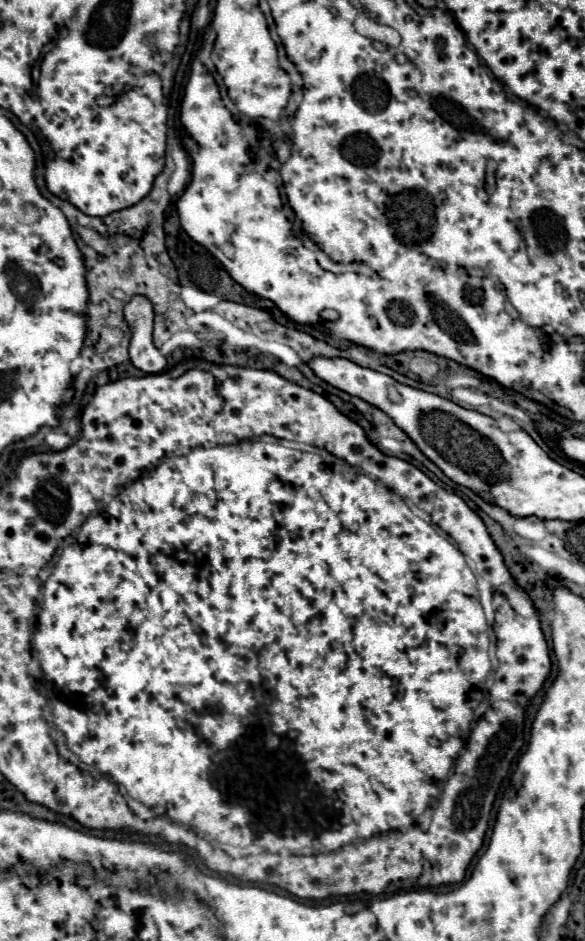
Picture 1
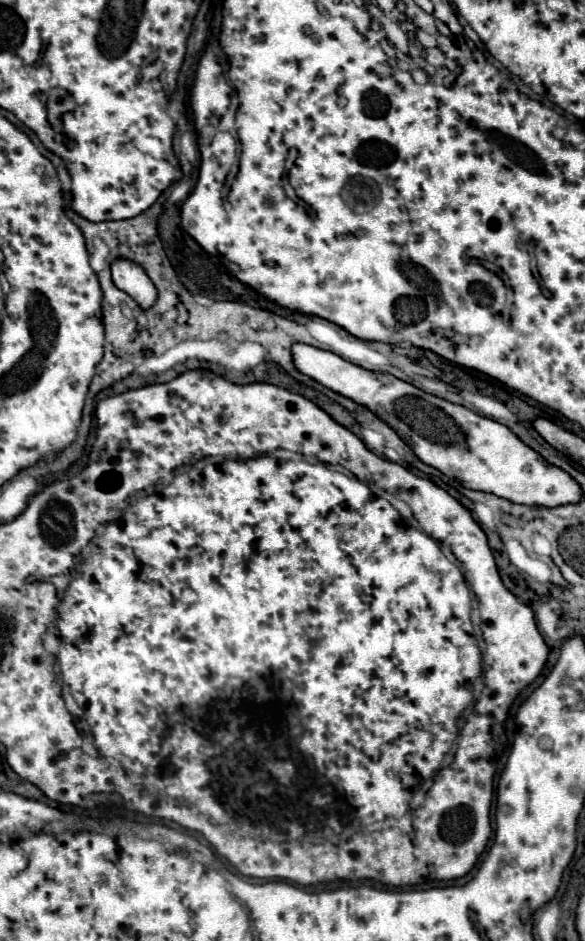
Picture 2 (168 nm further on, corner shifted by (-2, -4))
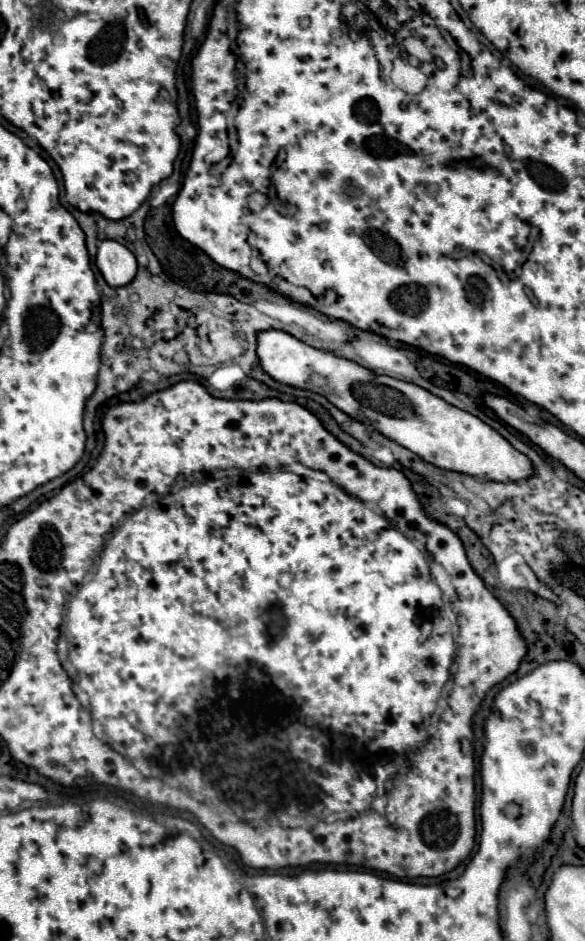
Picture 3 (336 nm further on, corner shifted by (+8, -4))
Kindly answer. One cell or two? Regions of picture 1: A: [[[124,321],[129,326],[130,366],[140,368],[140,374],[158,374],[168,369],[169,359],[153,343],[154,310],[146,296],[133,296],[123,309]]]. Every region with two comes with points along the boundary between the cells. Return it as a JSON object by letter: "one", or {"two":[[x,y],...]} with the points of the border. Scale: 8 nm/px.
{"A":"one"}

